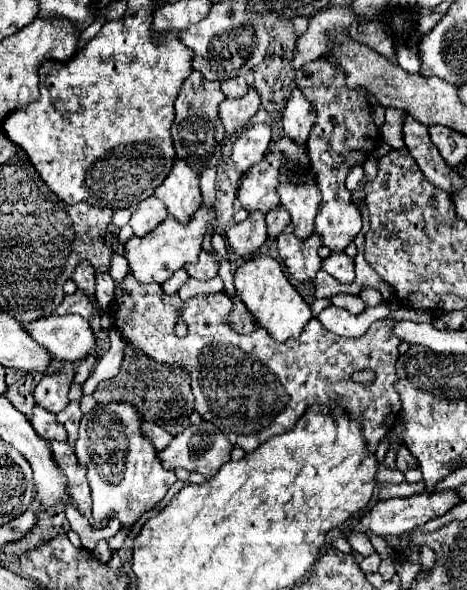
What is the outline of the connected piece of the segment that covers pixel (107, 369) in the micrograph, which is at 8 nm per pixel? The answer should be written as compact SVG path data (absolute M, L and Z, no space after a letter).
M111 328L109 338L111 338L111 348L109 348L107 354L101 356L101 360L97 362L93 374L85 380L85 384L83 384L83 392L85 392L85 394L93 394L101 380L113 378L113 376L119 374L121 360L123 360L123 348L125 348L127 344L125 344L125 340L121 338L121 334L117 332L117 328Z

